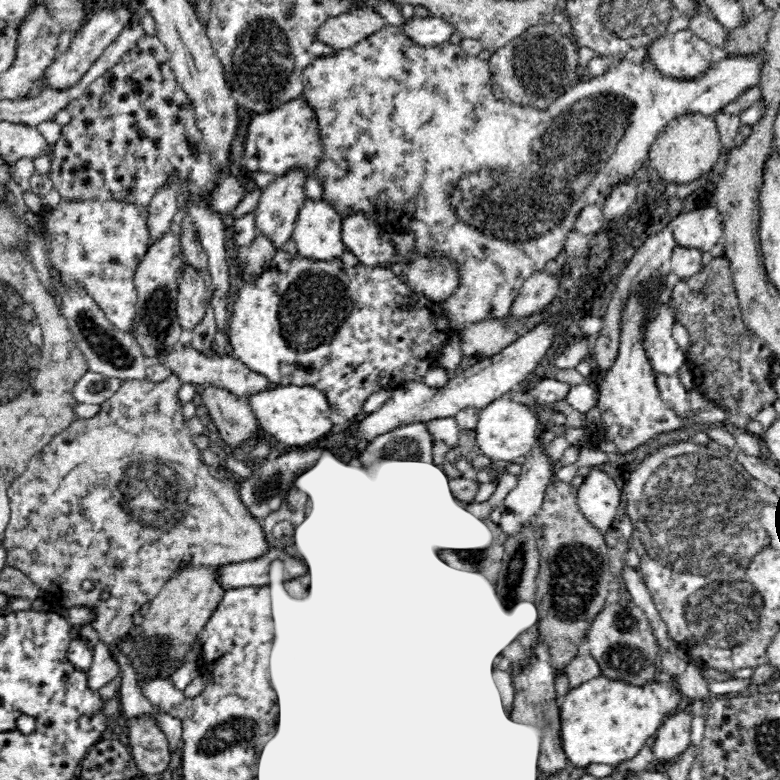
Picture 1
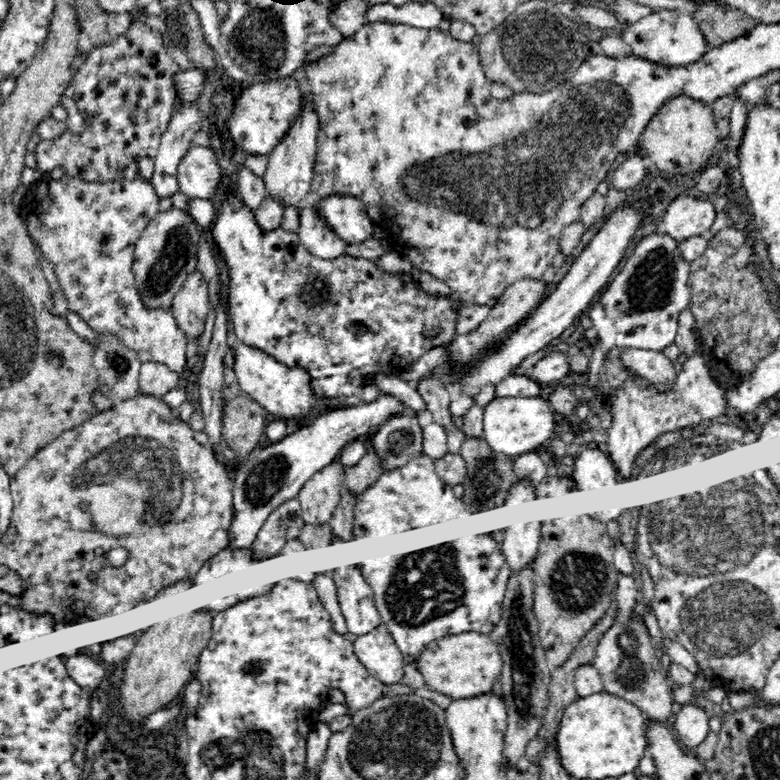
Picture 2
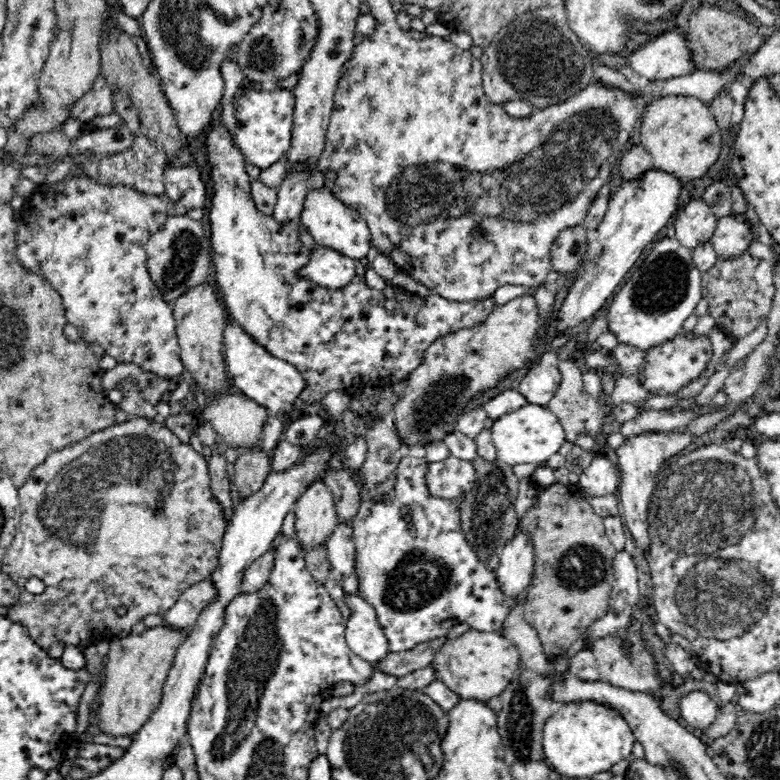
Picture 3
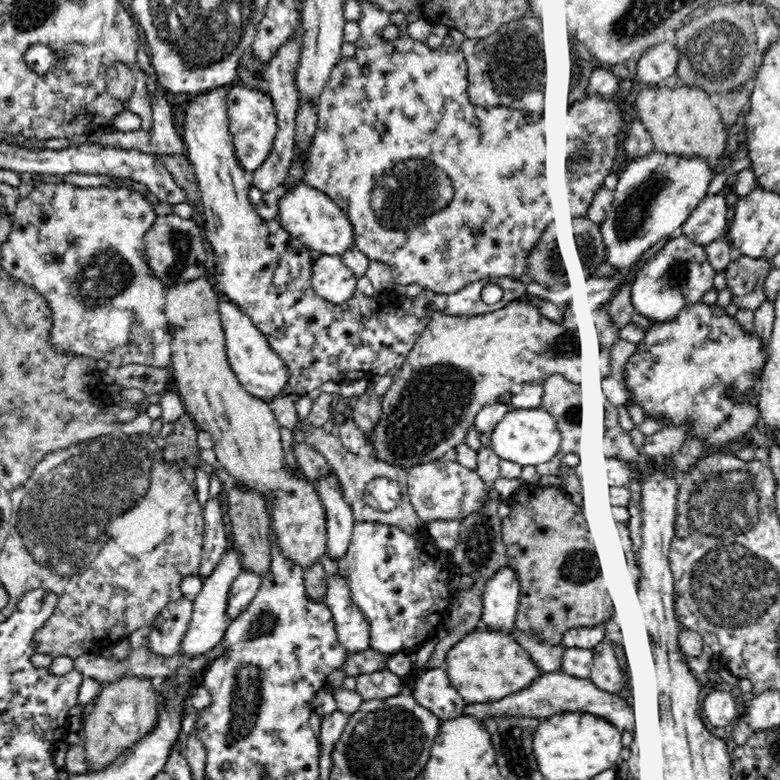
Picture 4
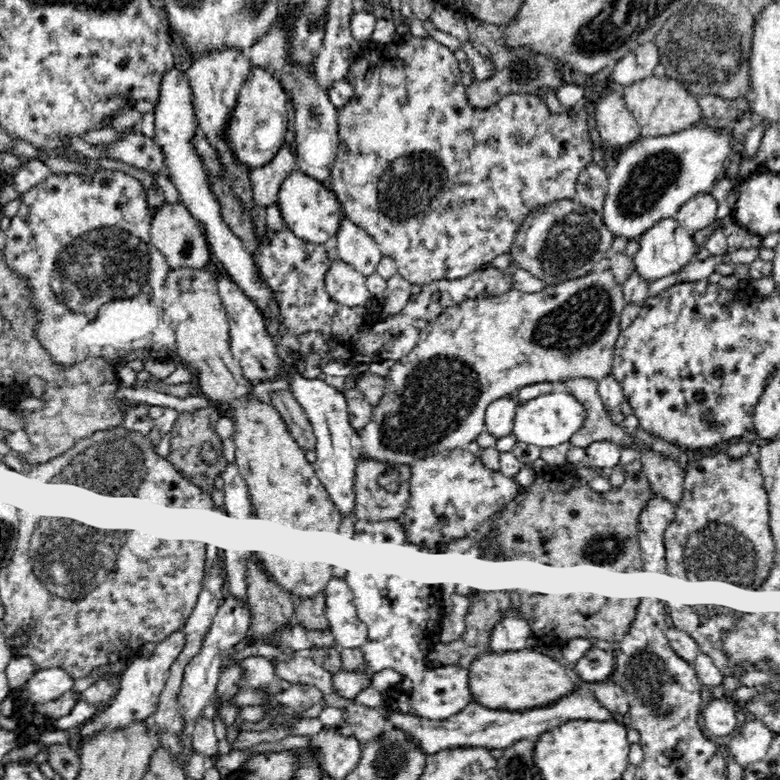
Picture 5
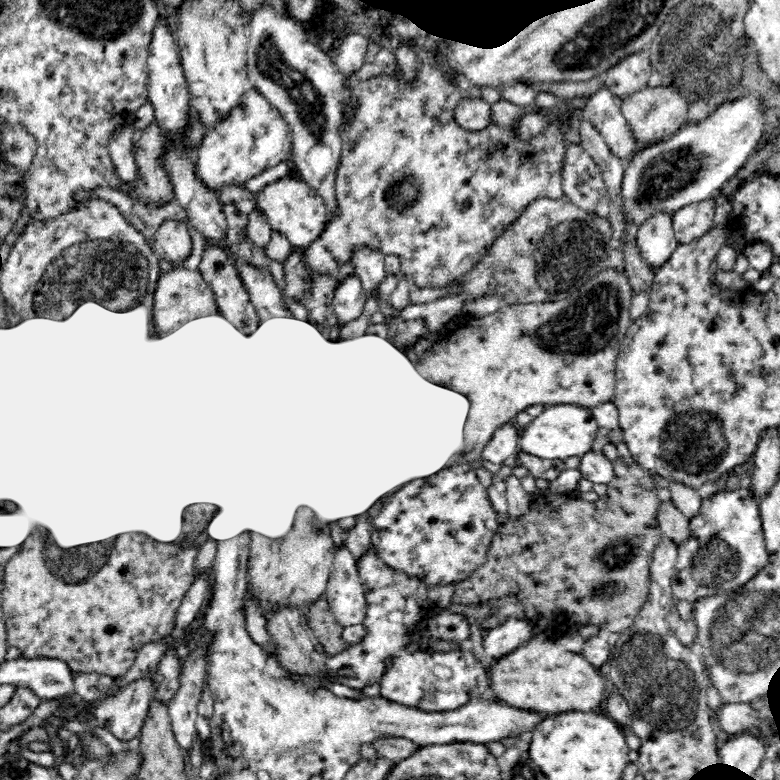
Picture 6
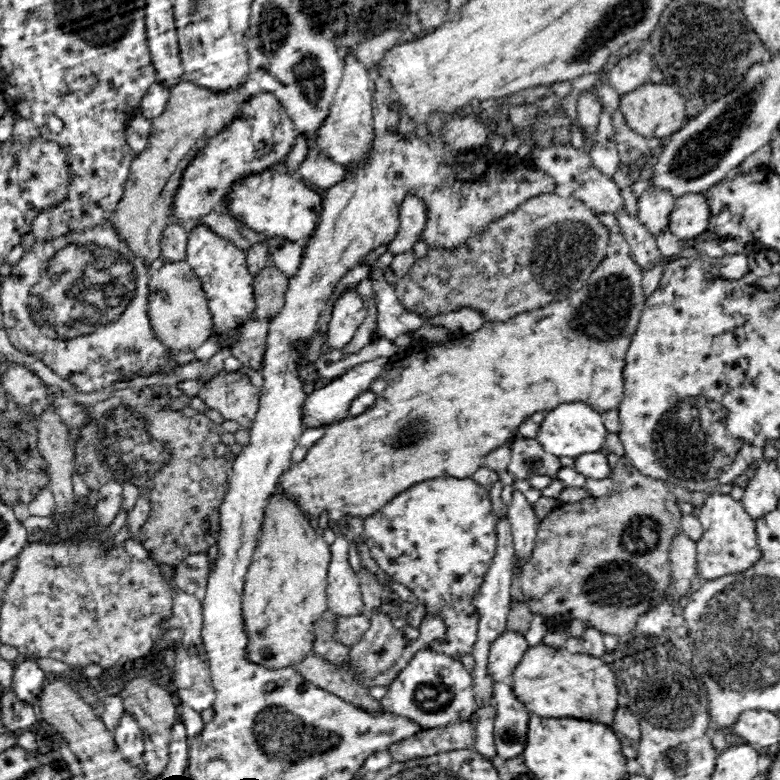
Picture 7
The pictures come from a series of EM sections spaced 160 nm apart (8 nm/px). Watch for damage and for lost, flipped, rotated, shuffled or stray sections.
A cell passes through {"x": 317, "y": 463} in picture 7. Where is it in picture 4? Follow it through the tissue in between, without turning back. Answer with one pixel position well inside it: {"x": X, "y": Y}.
{"x": 461, "y": 364}

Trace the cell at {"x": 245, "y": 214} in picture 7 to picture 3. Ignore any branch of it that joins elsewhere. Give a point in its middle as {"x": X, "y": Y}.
{"x": 332, "y": 224}

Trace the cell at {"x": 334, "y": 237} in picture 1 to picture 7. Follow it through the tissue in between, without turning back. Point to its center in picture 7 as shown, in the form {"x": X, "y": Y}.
{"x": 350, "y": 312}

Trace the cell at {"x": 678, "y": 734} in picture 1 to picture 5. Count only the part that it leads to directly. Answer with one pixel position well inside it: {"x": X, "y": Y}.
{"x": 719, "y": 715}

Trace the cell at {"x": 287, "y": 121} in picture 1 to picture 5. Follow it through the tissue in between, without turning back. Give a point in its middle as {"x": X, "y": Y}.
{"x": 259, "y": 127}

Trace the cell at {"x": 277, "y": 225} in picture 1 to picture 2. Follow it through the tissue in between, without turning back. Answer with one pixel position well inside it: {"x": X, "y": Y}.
{"x": 289, "y": 176}

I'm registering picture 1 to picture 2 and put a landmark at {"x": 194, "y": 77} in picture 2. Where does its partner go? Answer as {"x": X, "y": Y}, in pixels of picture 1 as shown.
{"x": 198, "y": 93}

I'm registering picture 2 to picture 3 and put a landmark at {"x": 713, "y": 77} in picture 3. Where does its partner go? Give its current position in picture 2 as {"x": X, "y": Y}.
{"x": 710, "y": 65}

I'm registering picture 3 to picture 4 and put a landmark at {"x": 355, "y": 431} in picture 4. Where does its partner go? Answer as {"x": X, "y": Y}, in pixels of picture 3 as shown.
{"x": 360, "y": 430}

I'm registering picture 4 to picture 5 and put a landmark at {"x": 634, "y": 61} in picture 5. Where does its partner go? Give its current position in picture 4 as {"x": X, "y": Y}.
{"x": 643, "y": 65}

